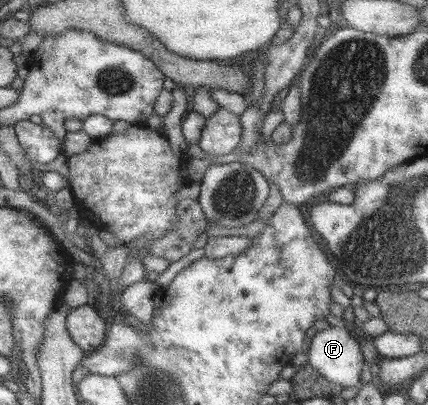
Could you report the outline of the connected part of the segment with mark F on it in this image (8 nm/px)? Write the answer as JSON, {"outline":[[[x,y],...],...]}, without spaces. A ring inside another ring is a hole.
{"outline":[[[329,325],[328,328],[318,330],[310,340],[307,358],[309,366],[321,377],[326,381],[341,385],[342,388],[347,388],[347,386],[359,388],[366,380],[363,356],[350,329]]]}

